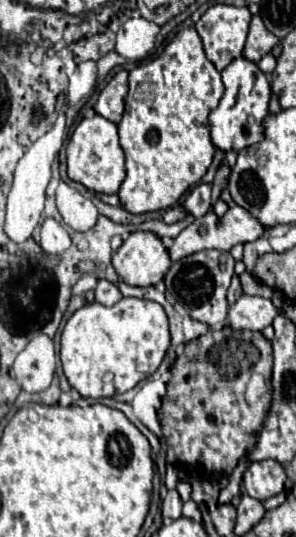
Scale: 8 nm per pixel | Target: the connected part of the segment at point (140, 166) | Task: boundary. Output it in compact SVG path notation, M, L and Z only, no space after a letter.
M181 28L165 46L161 56L139 64L129 72L129 94L125 98L125 114L119 122L119 142L125 152L125 182L119 188L119 198L131 214L143 214L173 206L191 186L199 184L211 166L215 146L209 138L207 116L217 108L223 96L223 82L219 70L207 60L201 38L195 28Z

